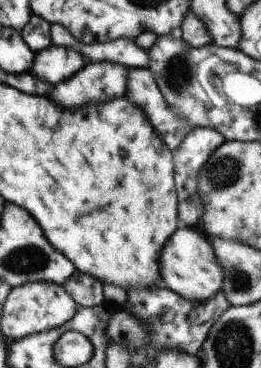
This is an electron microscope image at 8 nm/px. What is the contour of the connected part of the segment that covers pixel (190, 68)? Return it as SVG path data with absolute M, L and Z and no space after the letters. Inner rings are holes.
M175 34L159 35L155 44L151 45L149 52L149 70L153 72L157 87L163 92L165 100L169 102L169 106L181 116L185 118L191 127L207 127L209 125L209 117L207 113L211 111L211 103L207 93L203 91L203 87L197 81L197 63L203 61L205 57L213 55L211 53L213 43L203 45L203 47L191 47L183 39Z

